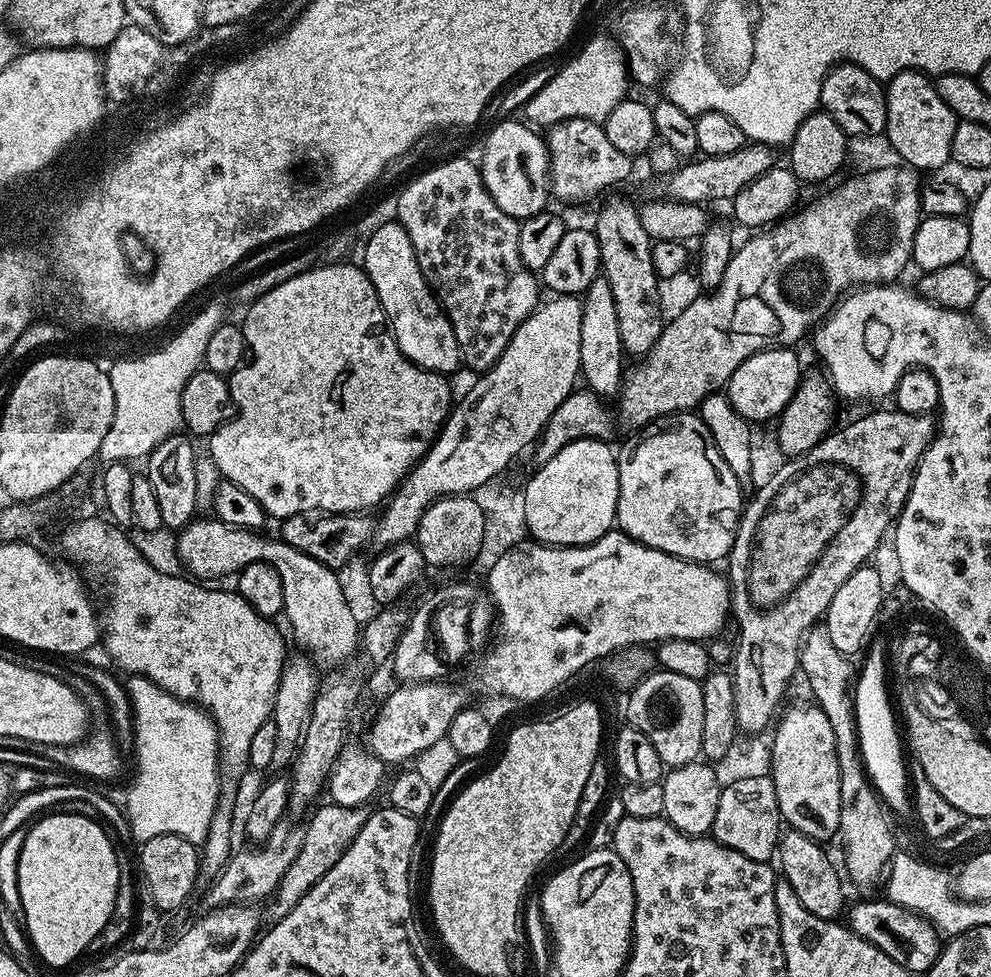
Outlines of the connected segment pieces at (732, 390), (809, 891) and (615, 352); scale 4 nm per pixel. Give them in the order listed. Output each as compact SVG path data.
M791 347L767 348L746 358L746 362L742 362L738 370L734 370L726 385L726 395L734 410L742 414L742 418L749 422L775 421L784 407L791 402L802 379L800 360L792 352L795 351Z
M788 830L781 835L775 859L780 860L779 875L790 886L794 886L794 894L798 894L798 902L802 902L802 906L806 906L810 914L818 914L818 918L836 920L839 912L841 911L841 915L846 908L846 903L844 904L845 881L838 868L838 873L836 873L836 868L832 865L831 858L824 853L824 848L825 845L821 841L811 840L806 834Z
M599 275L594 282L590 282L590 286L585 290L582 297L584 313L582 314L582 350L578 354L580 359L580 376L586 383L587 391L596 393L601 398L619 397L622 387L622 381L626 375L626 367L624 368L624 360L626 361L626 353L622 346L622 334L618 334L618 309L614 306L614 290L610 290L610 282Z

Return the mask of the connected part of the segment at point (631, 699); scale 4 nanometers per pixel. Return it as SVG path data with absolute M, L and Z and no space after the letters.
M653 670L648 677L627 693L628 720L633 728L642 730L658 750L658 758L668 768L691 764L701 755L702 746L702 688L701 681L685 678L663 670Z

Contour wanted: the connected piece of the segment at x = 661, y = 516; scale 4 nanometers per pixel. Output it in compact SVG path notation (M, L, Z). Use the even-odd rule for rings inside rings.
M695 411L677 412L675 416L665 416L655 421L652 430L653 432L649 436L642 437L633 448L626 449L624 453L621 451L618 456L618 510L616 511L616 524L619 531L625 532L630 538L634 538L654 550L662 550L666 554L677 556L683 560L695 560L697 564L716 562L712 560L723 561L728 553L732 551L736 541L736 532L740 529L742 509L746 504L745 497L740 497L741 480L736 477L734 470L730 470L730 466L726 466L726 458L722 458L722 454L718 454L718 446L714 446L714 438L710 438L710 430L706 430L706 422L702 422Z

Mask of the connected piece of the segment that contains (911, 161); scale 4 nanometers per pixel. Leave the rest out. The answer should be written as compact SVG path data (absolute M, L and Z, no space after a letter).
M903 72L887 81L884 97L886 98L886 126L884 136L888 144L901 156L903 163L913 170L925 168L928 174L935 173L952 158L950 142L954 142L954 130L957 119L938 98L935 83L925 73Z

